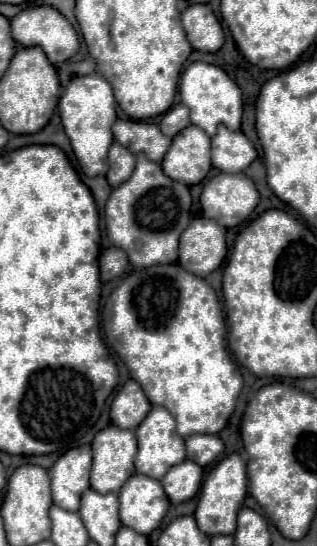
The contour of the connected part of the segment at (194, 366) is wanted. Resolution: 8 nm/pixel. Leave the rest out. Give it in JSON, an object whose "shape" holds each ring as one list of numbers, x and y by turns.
{"shape":[[157,264,131,272,103,306,103,332,109,346,129,368,131,378,141,384,149,402,167,408,175,416,179,436,216,435,225,428,243,388,243,376,225,346,225,322,219,298,203,278,185,272,179,264]]}

